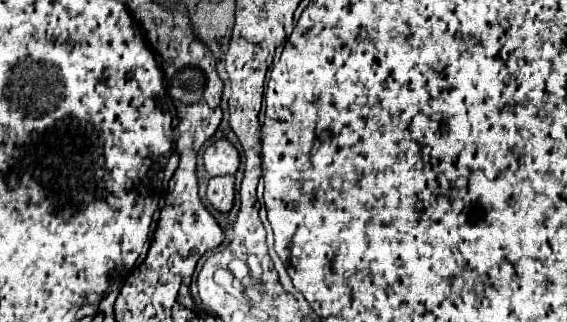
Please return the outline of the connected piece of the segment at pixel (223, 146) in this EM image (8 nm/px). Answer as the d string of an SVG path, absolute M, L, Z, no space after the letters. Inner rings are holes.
M218 139L204 151L204 167L210 175L234 175L240 167L240 153L228 139Z

